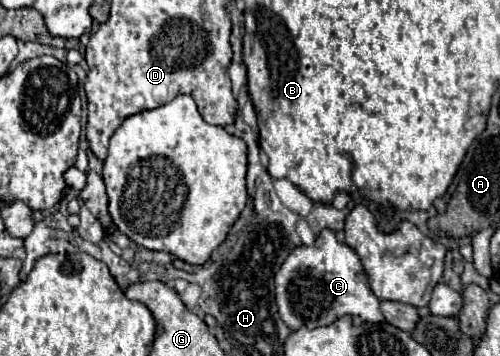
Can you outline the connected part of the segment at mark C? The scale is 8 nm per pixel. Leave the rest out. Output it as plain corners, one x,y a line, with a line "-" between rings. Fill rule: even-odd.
324,229
312,247
296,247
274,281
280,317
292,331
298,331
298,327
326,327
344,315
350,315
354,325
384,321
380,301
368,285
368,275
358,255
348,245
338,243
330,229

